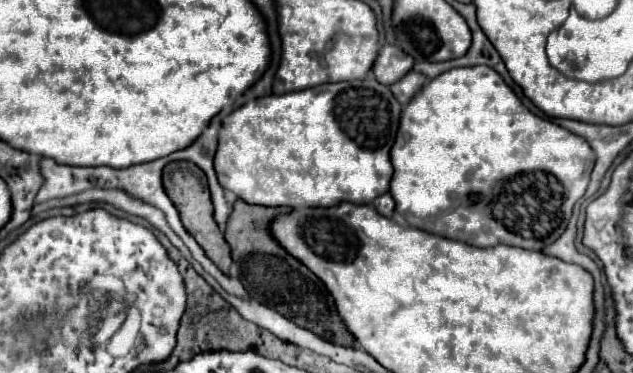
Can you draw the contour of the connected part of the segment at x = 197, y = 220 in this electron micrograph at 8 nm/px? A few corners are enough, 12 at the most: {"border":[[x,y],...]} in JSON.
{"border":[[186,160],[164,168],[184,228],[222,270],[230,248],[214,222],[204,172]]}

